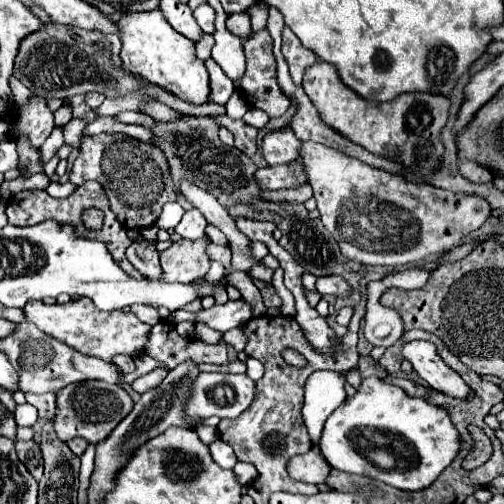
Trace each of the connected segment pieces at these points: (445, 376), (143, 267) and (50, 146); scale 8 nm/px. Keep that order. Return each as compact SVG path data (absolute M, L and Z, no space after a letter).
M409 341L403 345L401 355L403 355L403 359L407 359L413 365L413 369L419 373L419 377L423 381L427 381L429 387L433 387L441 393L459 397L459 399L469 397L469 393L471 393L469 387L461 381L461 377L453 369L449 369L441 361L433 343Z
M133 241L127 247L127 261L141 271L147 279L159 279L161 275L161 265L159 265L159 253L155 245L145 243L145 241Z
M55 126L51 135L41 146L43 165L55 155L56 151L63 145L63 143L63 130L62 128Z

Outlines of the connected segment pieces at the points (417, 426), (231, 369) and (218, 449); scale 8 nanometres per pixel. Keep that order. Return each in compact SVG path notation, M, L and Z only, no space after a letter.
M369 377L363 379L355 397L347 399L325 421L319 447L325 461L339 471L365 475L403 491L421 491L457 455L459 433L441 407L413 399L403 389Z
M235 361L235 363L225 363L225 365L201 365L201 371L211 371L211 373L245 373L245 363Z
M221 439L213 441L213 443L209 445L209 451L211 451L213 461L215 461L217 465L221 465L223 469L233 469L233 465L237 463L237 457L235 457L233 449L231 449L225 441L221 441Z

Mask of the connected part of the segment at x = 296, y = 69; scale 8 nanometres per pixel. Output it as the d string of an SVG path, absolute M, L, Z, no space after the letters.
M289 27L283 29L281 53L283 53L283 57L285 57L287 65L289 65L289 73L291 73L293 83L301 85L301 77L303 77L305 67L313 65L317 61L317 55L311 49L303 47L301 41L295 37L295 33Z

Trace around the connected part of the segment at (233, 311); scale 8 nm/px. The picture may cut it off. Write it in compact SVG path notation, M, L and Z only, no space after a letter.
M243 297L237 301L227 301L223 305L213 305L211 309L201 309L199 313L187 313L183 309L171 313L171 323L179 321L205 321L209 327L219 331L229 331L233 327L243 327L251 319L251 303Z

